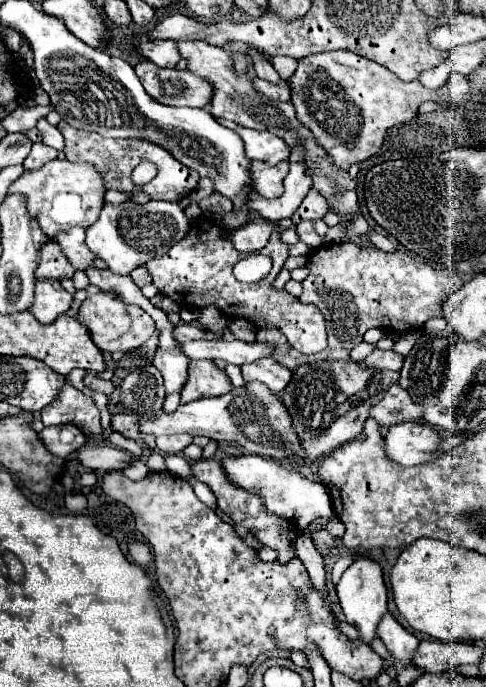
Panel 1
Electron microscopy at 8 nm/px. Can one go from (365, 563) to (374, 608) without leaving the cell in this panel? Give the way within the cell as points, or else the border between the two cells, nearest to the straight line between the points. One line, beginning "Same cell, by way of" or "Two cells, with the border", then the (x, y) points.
Same cell, by way of (367, 587)

